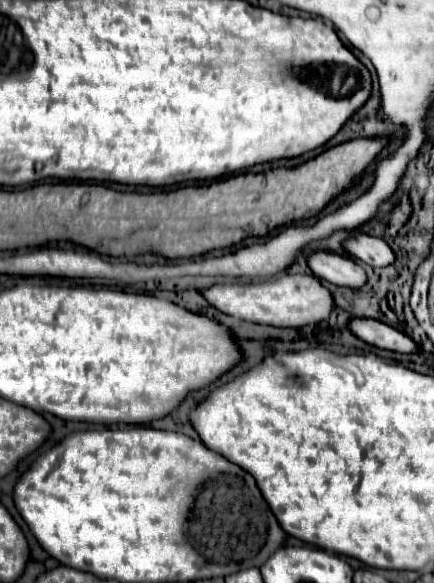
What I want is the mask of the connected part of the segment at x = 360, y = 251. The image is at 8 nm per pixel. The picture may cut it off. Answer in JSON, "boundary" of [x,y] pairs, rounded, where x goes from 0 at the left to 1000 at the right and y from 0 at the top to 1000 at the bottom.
{"boundary":[[[839,400],[806,403],[793,420],[797,420],[802,434],[820,437],[825,444],[834,444],[839,451],[848,451],[857,458],[894,458],[912,444],[908,431],[899,431],[889,413],[839,403]]]}

